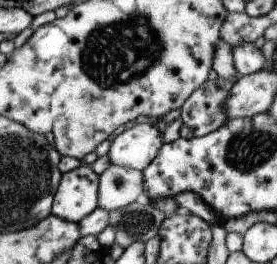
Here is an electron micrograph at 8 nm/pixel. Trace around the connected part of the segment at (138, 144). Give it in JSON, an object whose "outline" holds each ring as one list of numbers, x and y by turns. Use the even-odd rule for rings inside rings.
{"outline":[[137,122,112,139,107,152,111,164,142,171,163,144,161,133,149,122]]}

